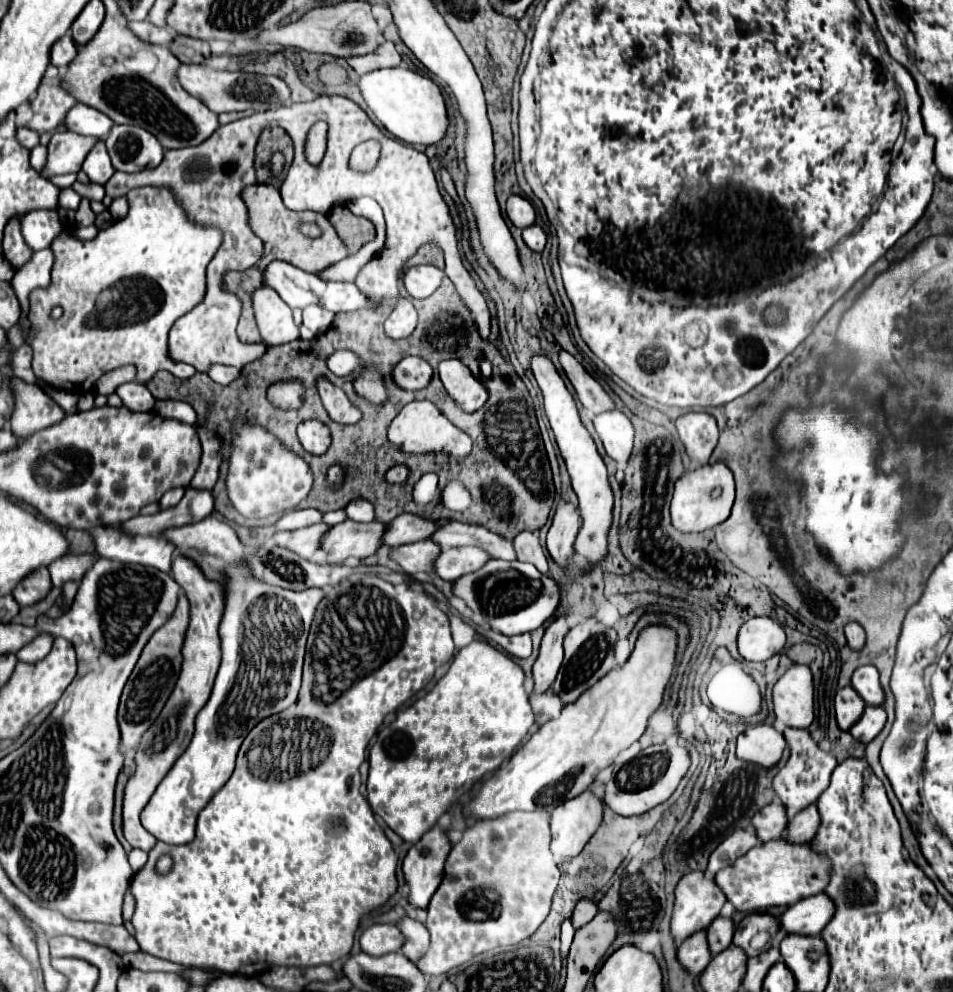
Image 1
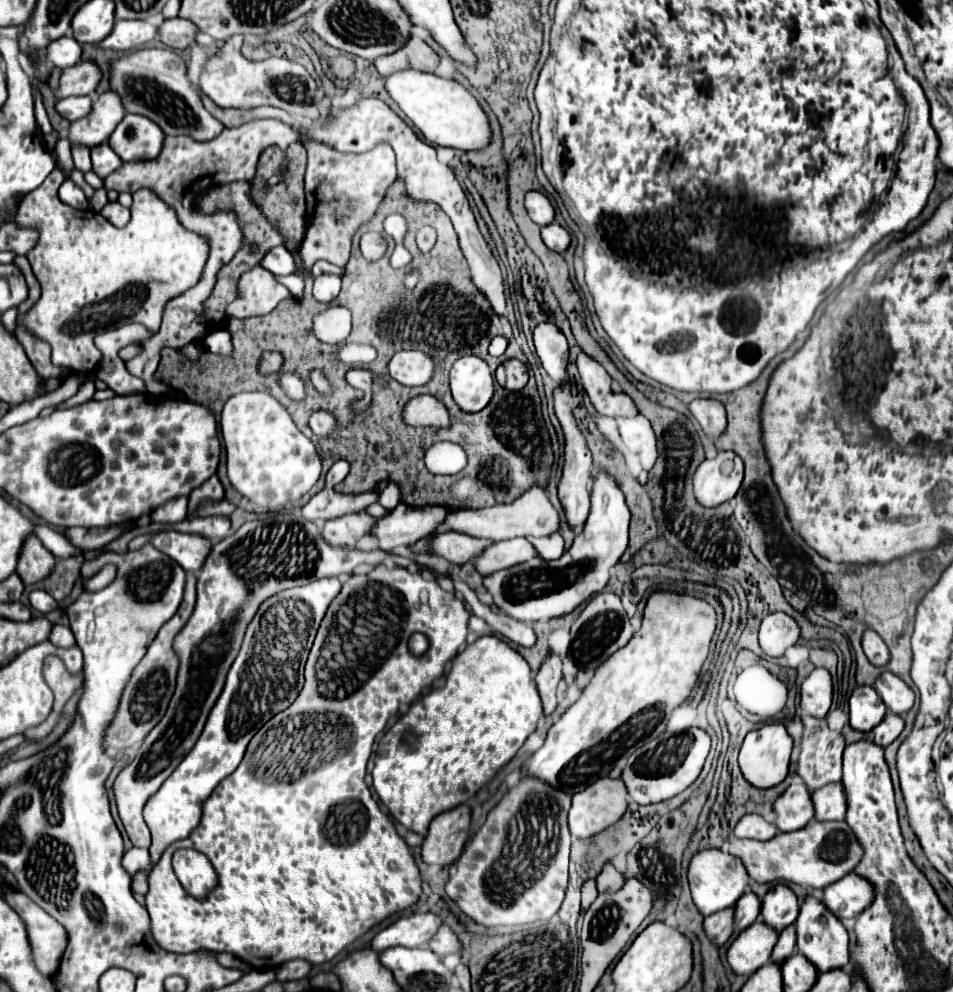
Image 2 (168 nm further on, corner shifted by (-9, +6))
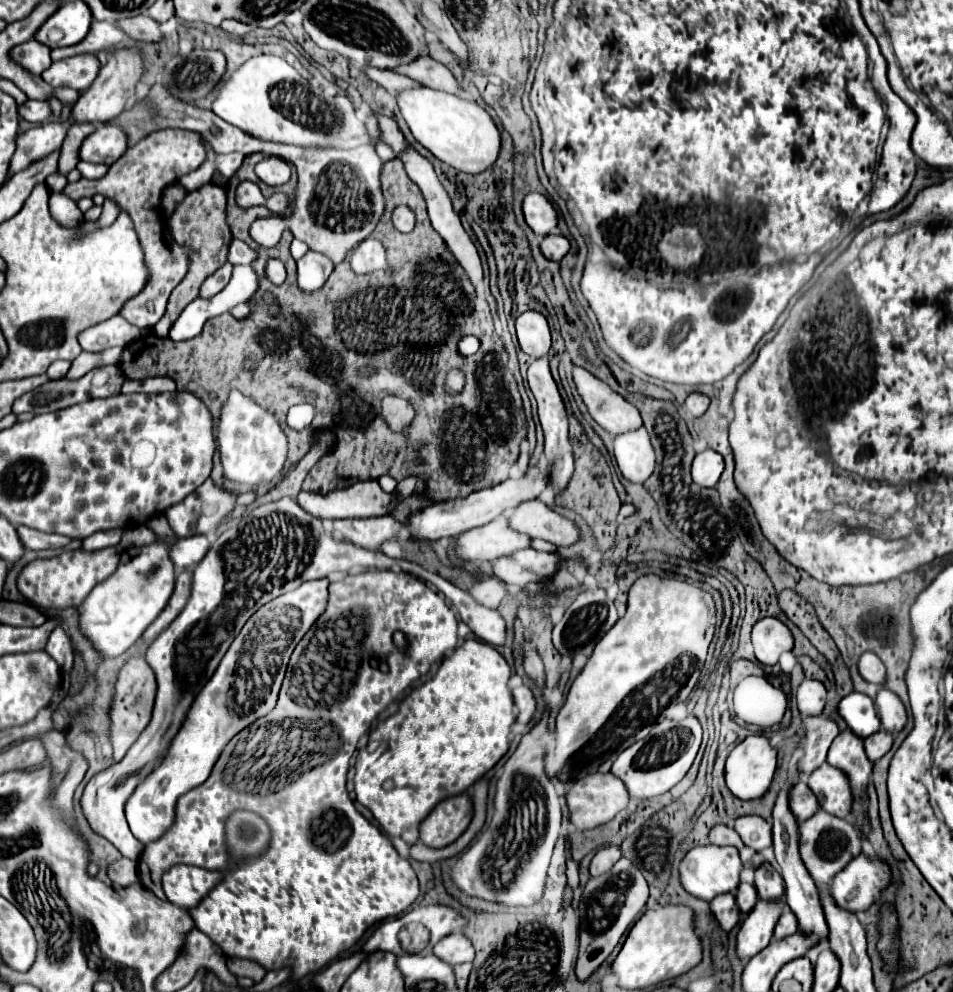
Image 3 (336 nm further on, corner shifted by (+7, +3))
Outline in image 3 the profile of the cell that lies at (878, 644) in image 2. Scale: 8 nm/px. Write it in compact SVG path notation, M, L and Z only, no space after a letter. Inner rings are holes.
M864 653L858 661L858 671L860 675L876 685L884 685L886 683L886 667L884 663L880 663L880 659L874 653Z

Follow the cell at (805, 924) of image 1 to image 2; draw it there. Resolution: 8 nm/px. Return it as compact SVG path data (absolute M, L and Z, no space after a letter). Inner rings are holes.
M854 872L846 874L840 882L830 884L824 888L822 904L840 920L856 918L862 908L868 906L872 900L872 886L868 880L860 880Z

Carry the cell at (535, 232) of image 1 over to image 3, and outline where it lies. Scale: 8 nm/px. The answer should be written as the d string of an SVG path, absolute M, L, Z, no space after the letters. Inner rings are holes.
M554 231L540 241L540 249L550 261L562 261L562 257L570 251L570 241Z

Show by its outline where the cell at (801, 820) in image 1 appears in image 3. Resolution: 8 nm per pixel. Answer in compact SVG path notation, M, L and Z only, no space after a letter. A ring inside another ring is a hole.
M822 763L808 779L810 789L816 793L820 805L824 811L840 817L840 819L848 819L848 807L852 807L852 789L848 787L848 777L844 777L844 773L838 767L832 767L828 763Z

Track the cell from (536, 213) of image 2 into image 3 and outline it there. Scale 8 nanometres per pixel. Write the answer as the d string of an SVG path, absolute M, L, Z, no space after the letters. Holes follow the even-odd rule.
M528 193L524 199L526 223L538 237L548 235L558 225L558 211L550 199L540 193Z

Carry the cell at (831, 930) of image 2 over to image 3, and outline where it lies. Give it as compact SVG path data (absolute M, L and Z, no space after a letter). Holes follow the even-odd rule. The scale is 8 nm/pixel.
M788 783L784 789L780 789L776 805L774 805L774 813L772 813L774 815L774 853L776 853L776 861L780 865L784 883L786 883L786 903L796 913L798 925L804 933L816 935L820 939L828 939L828 925L826 925L826 919L822 913L822 901L820 901L818 887L814 885L814 879L808 875L808 869L804 867L804 863L800 863L800 851L798 851L800 825L788 807L790 787L792 787L792 783Z

